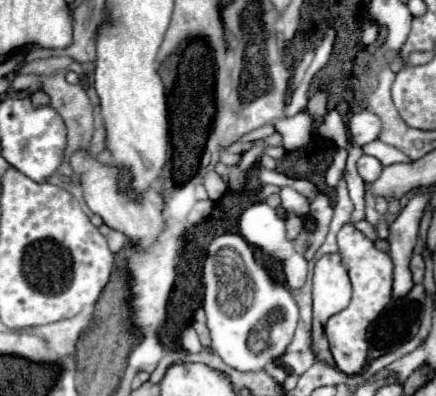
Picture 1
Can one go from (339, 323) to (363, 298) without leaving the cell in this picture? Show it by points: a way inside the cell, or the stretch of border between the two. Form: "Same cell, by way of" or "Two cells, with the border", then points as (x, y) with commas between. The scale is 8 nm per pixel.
Same cell, by way of (350, 312)

